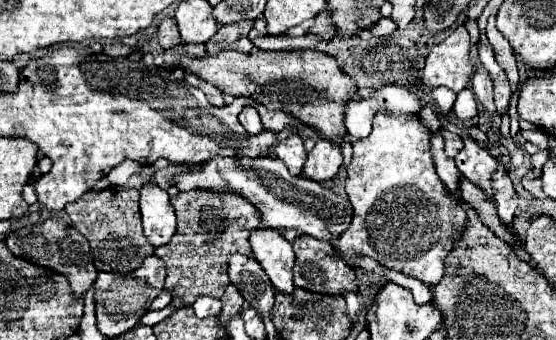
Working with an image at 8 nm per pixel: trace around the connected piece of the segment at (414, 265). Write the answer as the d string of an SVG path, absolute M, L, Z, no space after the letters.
M377 113L371 135L353 143L353 159L347 167L345 181L345 191L353 205L353 219L335 245L335 251L339 249L341 257L347 259L353 253L369 255L383 267L401 271L427 285L441 281L443 259L453 247L455 233L465 227L467 215L453 199L447 197L445 185L437 177L433 159L429 155L429 139L431 133L419 123L417 115L393 117L387 113Z

